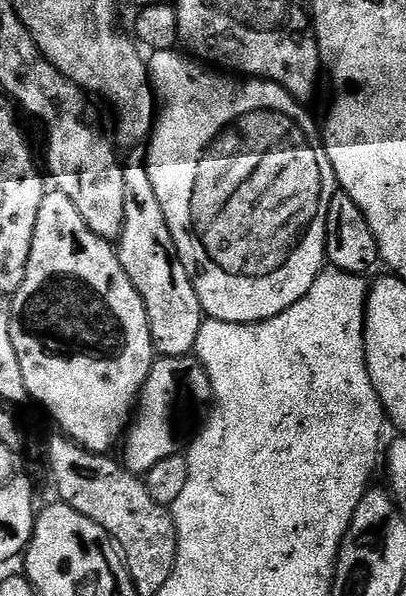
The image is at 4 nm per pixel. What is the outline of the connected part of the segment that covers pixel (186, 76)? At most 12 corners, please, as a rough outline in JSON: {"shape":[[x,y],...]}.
{"shape":[[153,52],[144,162],[209,318],[328,263],[319,124],[269,79]]}

